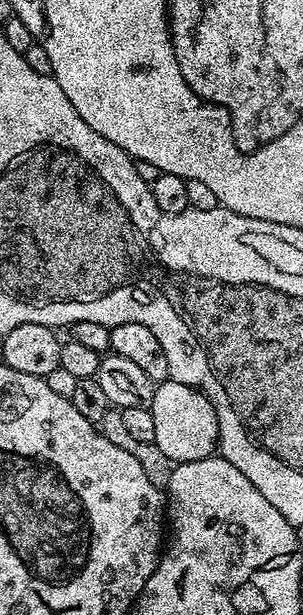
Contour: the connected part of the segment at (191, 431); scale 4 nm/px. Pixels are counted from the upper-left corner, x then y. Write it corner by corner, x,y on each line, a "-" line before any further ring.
175,380
162,381
153,390
153,418
155,419
155,444
167,459
174,463
198,461
214,456
218,448
219,423
215,407
200,389
192,389

